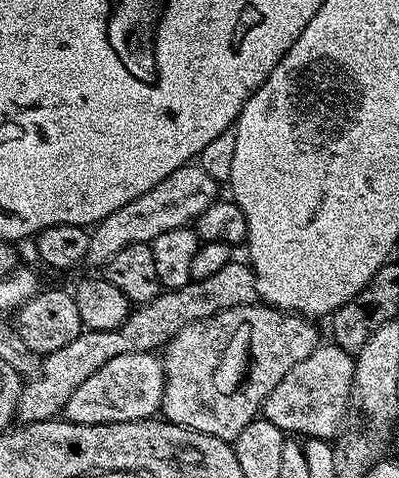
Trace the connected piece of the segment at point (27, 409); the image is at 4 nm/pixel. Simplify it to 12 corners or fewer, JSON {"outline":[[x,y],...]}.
{"outline":[[252,265],[161,291],[121,328],[81,331],[20,389],[25,424],[59,417],[118,354],[163,349],[182,326],[257,303]]}

